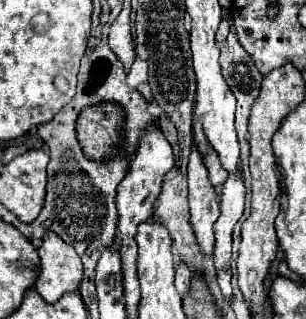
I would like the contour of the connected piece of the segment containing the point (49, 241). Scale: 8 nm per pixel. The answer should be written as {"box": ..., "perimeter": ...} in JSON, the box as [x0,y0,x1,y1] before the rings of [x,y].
{"box":[35,231,83,303],"perimeter":[[[49,231],[43,237],[43,245],[39,247],[39,257],[41,273],[37,277],[35,289],[45,301],[55,303],[63,293],[79,291],[83,279],[83,263],[69,243]]]}

